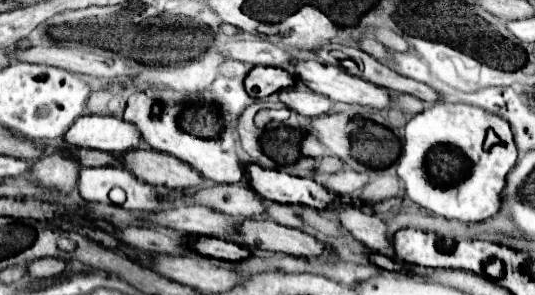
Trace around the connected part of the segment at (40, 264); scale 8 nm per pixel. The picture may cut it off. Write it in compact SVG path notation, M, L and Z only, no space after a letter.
M44 257L28 263L28 275L38 277L38 279L48 279L54 275L60 275L66 267L64 259L54 259L54 257Z

